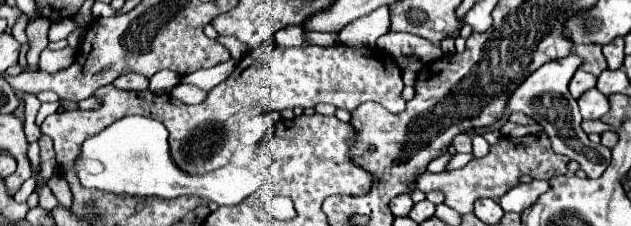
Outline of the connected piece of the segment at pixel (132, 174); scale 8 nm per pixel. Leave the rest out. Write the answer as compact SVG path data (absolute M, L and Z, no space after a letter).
M127 116L107 126L103 132L91 136L83 144L83 154L75 164L77 176L85 188L97 188L113 194L129 196L159 196L177 198L185 194L197 194L217 204L241 204L247 196L261 188L261 180L247 168L223 166L203 176L191 176L179 170L169 154L167 128L145 116Z

